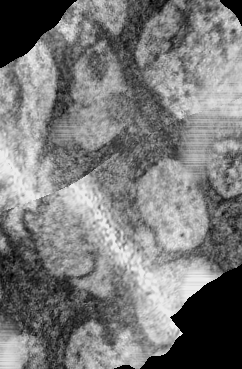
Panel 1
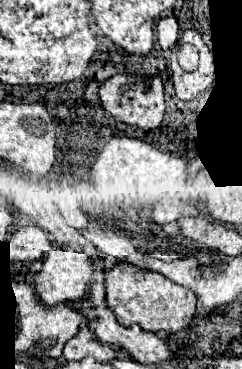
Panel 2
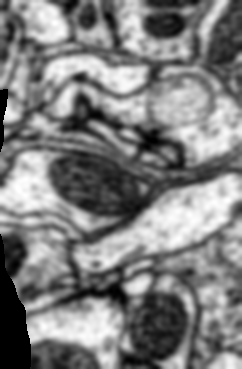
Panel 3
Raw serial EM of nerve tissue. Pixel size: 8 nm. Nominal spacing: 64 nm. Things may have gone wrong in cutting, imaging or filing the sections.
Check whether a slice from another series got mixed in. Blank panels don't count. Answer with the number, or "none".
3

